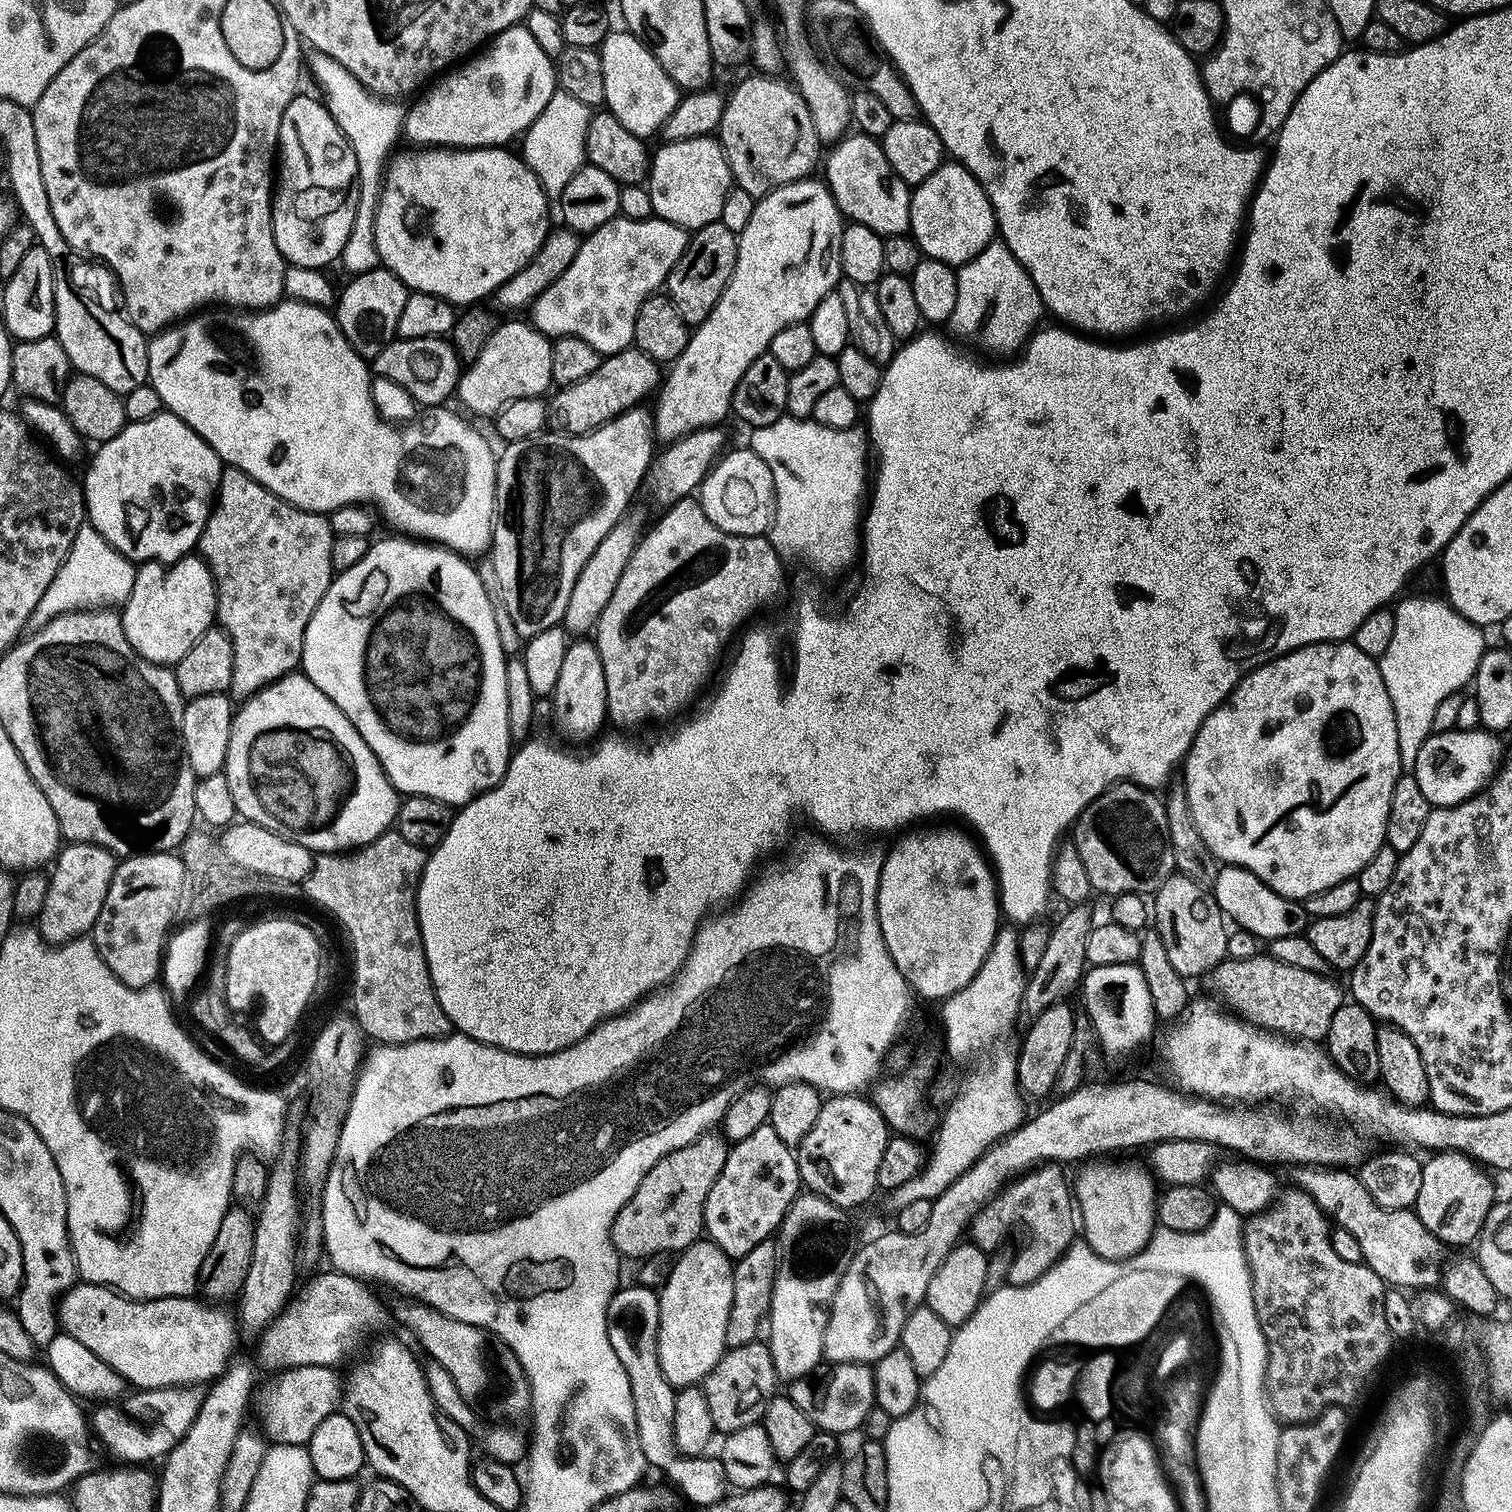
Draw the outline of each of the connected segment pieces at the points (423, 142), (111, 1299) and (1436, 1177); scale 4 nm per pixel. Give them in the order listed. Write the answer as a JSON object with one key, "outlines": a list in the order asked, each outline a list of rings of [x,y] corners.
{"outlines":[[[[527,26],[507,28],[505,32],[499,32],[497,36],[492,37],[490,43],[483,50],[477,51],[471,58],[465,59],[459,66],[445,71],[423,93],[425,96],[417,104],[413,108],[409,107],[407,109],[404,118],[403,135],[405,137],[409,136],[414,142],[413,145],[416,146],[435,146],[438,148],[494,148],[504,146],[509,143],[507,140],[514,139],[516,135],[517,139],[521,134],[527,132],[528,127],[534,122],[534,118],[538,118],[538,114],[542,114],[542,110],[546,110],[546,106],[552,101],[552,97],[556,95],[557,91],[557,65],[554,63],[553,57],[548,56],[546,50],[542,50],[542,46],[538,46],[538,42],[534,42],[534,34],[530,34]]],[[[77,1282],[59,1297],[58,1300],[58,1324],[62,1332],[69,1335],[70,1338],[80,1339],[82,1344],[91,1351],[91,1353],[98,1355],[104,1362],[114,1371],[118,1373],[133,1389],[141,1390],[147,1388],[168,1388],[178,1387],[180,1385],[203,1385],[206,1382],[215,1381],[225,1368],[233,1359],[232,1351],[236,1348],[236,1334],[238,1335],[238,1321],[237,1317],[227,1312],[224,1306],[213,1306],[208,1302],[201,1302],[192,1300],[188,1296],[159,1296],[156,1300],[137,1300],[131,1296],[123,1295],[114,1288],[106,1288],[102,1284],[90,1284],[87,1282]]],[[[1438,1152],[1427,1158],[1429,1160],[1423,1161],[1422,1187],[1418,1189],[1414,1205],[1417,1218],[1441,1244],[1471,1245],[1479,1237],[1486,1214],[1494,1203],[1489,1173],[1471,1156],[1463,1156],[1461,1152]]]]}

